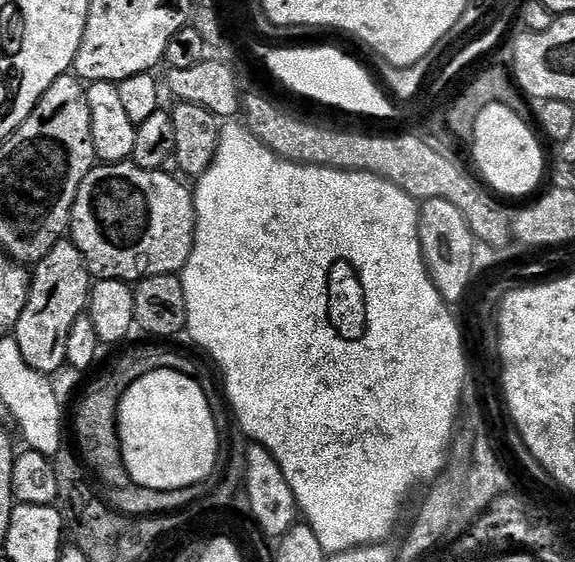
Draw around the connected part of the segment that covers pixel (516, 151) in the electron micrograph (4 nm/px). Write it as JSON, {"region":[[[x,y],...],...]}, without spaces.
{"region":[[[500,104],[485,106],[485,110],[477,114],[477,126],[473,130],[469,148],[475,155],[482,183],[500,197],[527,196],[530,192],[540,191],[539,183],[543,180],[543,148],[539,145],[540,137],[536,129],[530,123],[527,125],[523,118],[509,106]]]}

